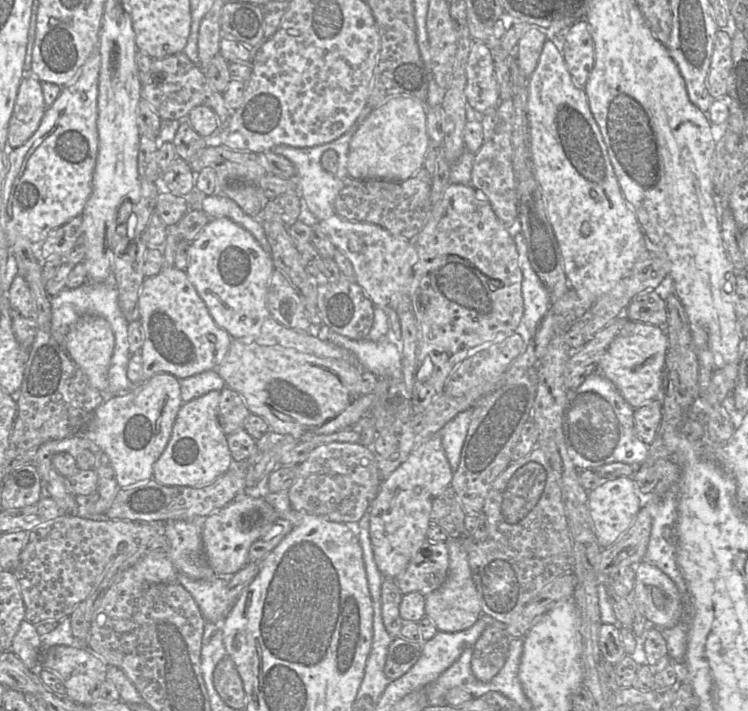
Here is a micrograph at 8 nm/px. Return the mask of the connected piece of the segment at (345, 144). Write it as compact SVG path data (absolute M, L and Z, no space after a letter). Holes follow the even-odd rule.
M366 105L360 112L356 122L353 126L344 133L338 139L330 142L321 144L314 147L306 148L295 148L287 145L278 145L272 149L277 155L282 155L290 160L297 169L297 175L295 177L296 191L299 193L300 198L304 204L305 209L305 222L311 227L315 222L320 220L326 220L335 214L334 202L339 190L342 188L342 180L348 176L347 162L349 144L352 136L358 129L358 127L364 122L366 117L372 112L372 108ZM327 150L334 150L337 153L337 170L336 174L331 174L323 169L321 165L321 156Z

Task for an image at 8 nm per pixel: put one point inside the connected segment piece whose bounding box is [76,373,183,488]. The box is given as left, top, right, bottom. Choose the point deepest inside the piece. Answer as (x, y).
(133, 428)

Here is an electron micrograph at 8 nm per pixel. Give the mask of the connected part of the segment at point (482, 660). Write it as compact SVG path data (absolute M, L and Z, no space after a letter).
M504 624L487 627L473 646L471 669L477 680L489 682L507 660L509 635Z

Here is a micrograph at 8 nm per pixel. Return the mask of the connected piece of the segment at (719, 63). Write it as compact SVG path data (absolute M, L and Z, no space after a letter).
M718 29L714 37L713 52L707 77L707 90L713 98L728 93L729 75L732 66L732 37L723 29Z

